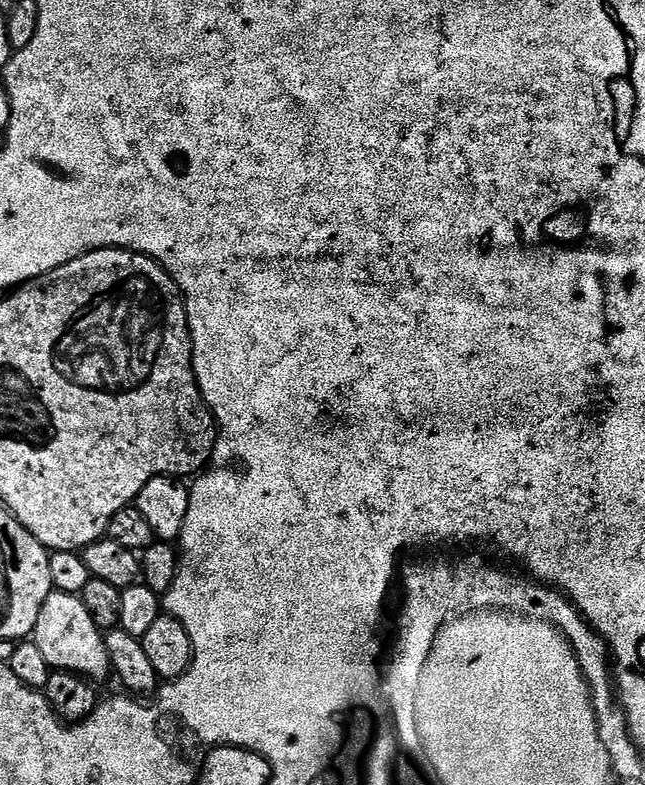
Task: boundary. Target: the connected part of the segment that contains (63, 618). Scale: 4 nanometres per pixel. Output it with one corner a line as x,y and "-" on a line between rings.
55,590
50,593
42,606
42,614
38,614
34,643
54,670
76,672
93,682
101,682
110,676
112,664
105,644
105,633
96,625
94,618
90,618
79,596

